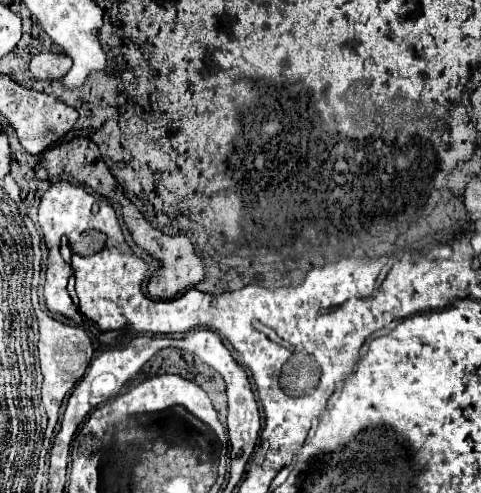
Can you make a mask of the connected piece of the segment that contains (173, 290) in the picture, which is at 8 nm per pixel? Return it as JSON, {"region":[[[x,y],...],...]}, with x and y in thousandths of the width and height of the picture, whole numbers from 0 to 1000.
{"region":[[[270,404],[254,416],[254,444],[262,448],[262,460],[270,465],[279,493],[287,501],[295,501],[299,509],[308,509],[324,529],[333,529],[333,546],[320,550],[320,558],[308,570],[308,594],[320,606],[358,606],[370,594],[387,590],[391,582],[399,582],[399,578],[407,578],[407,574],[416,574],[424,566],[424,538],[412,525],[412,517],[403,513],[403,501],[399,501],[399,493],[395,493],[395,485],[387,477],[353,481],[353,477],[341,477],[337,469],[320,465],[295,440],[295,432],[283,424],[283,416]]]}

